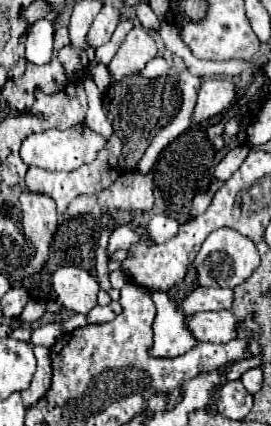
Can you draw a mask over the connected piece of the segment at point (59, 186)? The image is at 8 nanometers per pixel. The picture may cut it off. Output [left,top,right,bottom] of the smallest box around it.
[26,133,122,213]

